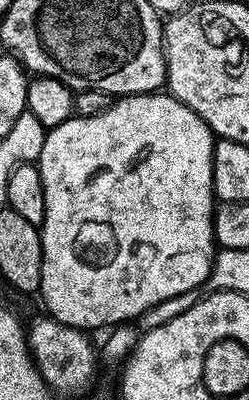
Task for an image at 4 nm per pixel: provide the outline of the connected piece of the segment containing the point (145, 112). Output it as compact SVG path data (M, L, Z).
M152 93L149 95L124 95L116 98L112 102L111 107L105 109L96 116L83 117L75 115L69 121L65 121L61 125L50 128L44 137L44 145L41 148L40 157L37 162L39 172L41 173L41 185L45 189L45 217L39 236L41 237L41 285L38 294L43 295L43 303L47 306L46 314L50 318L55 319L58 323L63 323L66 327L78 327L80 331L95 333L98 327L114 328L116 325L127 325L132 321L138 320L149 309L153 309L157 305L161 305L161 301L169 301L169 297L177 297L184 295L190 291L199 291L206 284L208 277L211 275L211 266L215 264L217 254L217 244L215 242L215 234L213 233L213 217L217 200L215 190L213 189L213 149L215 148L216 136L212 135L209 125L205 125L205 121L201 121L201 117L197 117L197 113L193 113L193 109L189 109L189 105L185 105L180 99L175 98L170 93Z

